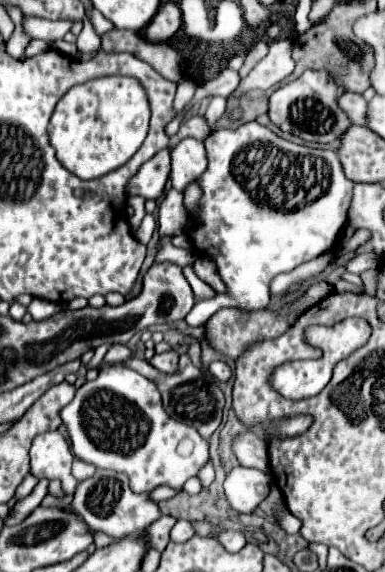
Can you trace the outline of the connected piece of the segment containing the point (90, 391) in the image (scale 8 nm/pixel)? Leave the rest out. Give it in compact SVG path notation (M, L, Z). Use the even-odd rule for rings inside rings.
M122 363L102 365L96 381L84 383L80 389L76 389L74 399L62 407L60 419L68 429L74 455L98 469L126 473L134 493L148 493L158 485L182 489L184 481L196 475L198 469L208 461L208 441L202 439L194 427L170 419L162 407L162 399L154 383Z

